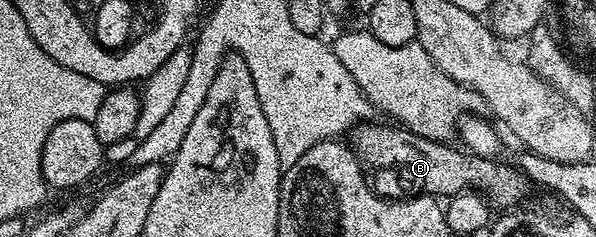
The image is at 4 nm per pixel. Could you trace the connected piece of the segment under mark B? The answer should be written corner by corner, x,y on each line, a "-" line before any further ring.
377,122
358,123
348,132
347,146
353,150
353,158
361,164
369,186
379,196
395,200
414,195
452,197
462,195
465,191
475,191
485,196
490,208
517,209
535,191
532,180
512,162
501,163
496,158
484,159
460,146
449,147
453,145
419,137
401,125

